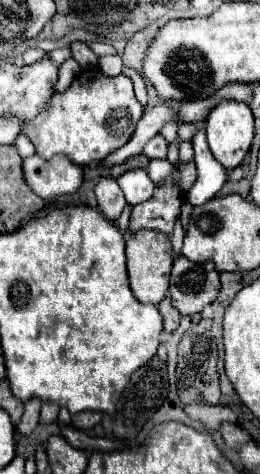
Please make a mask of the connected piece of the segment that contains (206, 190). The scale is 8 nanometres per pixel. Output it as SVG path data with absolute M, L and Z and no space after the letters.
M198 129L194 133L192 149L194 149L194 161L198 167L198 179L192 185L192 189L188 191L186 199L192 205L200 205L200 203L206 203L208 199L216 197L216 193L222 189L222 185L226 181L226 169L220 167L220 163L210 153L204 129Z

